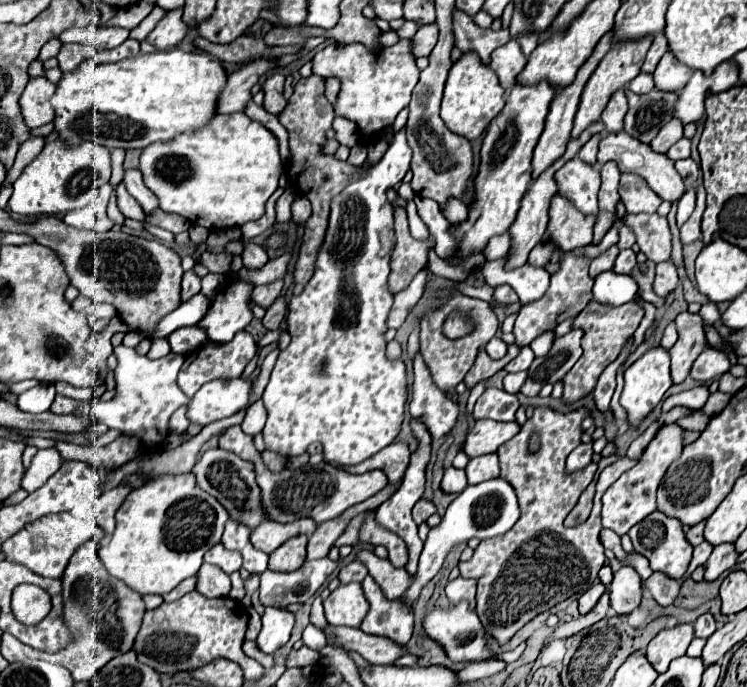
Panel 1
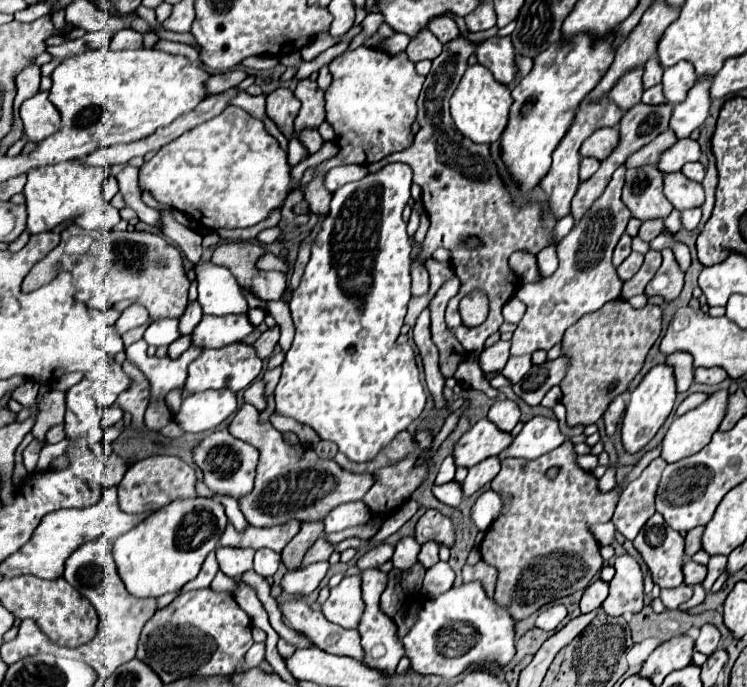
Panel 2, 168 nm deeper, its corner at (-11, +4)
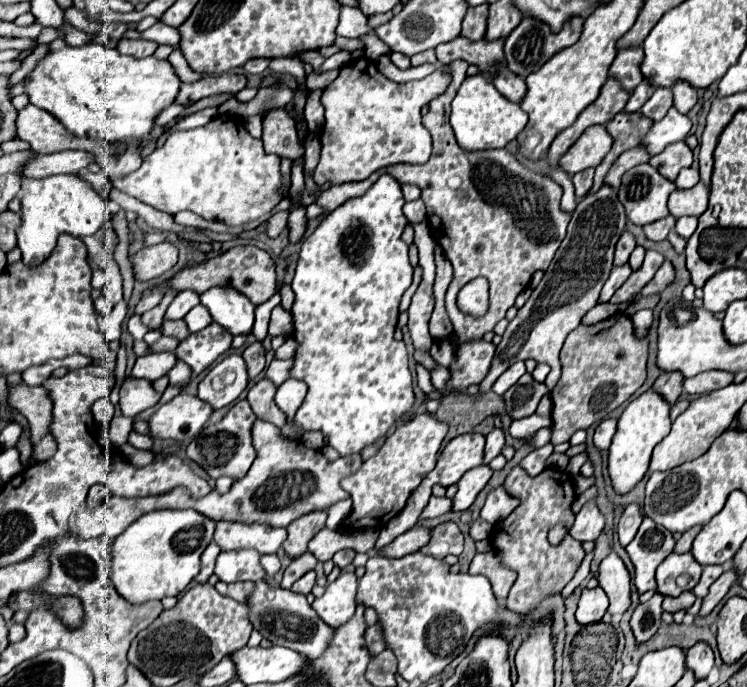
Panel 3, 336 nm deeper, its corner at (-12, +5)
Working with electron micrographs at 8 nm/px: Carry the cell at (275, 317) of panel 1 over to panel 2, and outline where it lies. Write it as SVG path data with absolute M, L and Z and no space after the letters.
M279 325L267 329L267 331L253 343L253 347L259 351L259 357L265 359L265 357L269 357L269 355L273 353L273 347L277 345L277 341L279 341Z

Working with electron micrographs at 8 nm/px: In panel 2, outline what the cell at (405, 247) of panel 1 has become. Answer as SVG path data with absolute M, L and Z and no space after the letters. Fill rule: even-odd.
M459 35L455 37L453 41L445 43L443 45L443 51L439 57L433 59L433 67L431 67L431 73L425 77L425 83L423 83L423 91L417 99L417 107L419 107L419 113L417 113L417 123L419 123L419 131L411 143L411 147L399 151L399 153L393 153L385 159L381 159L379 163L373 163L369 165L369 171L377 171L381 169L383 165L387 163L393 163L393 161L401 161L401 163L407 163L411 165L413 169L413 181L417 185L421 185L423 193L421 193L421 201L423 201L423 207L425 207L425 213L431 217L431 227L427 231L427 237L423 241L423 247L417 247L415 241L411 241L413 245L413 255L417 255L415 259L411 259L411 263L419 261L419 263L425 263L427 257L431 257L435 253L437 247L445 247L445 249L453 249L453 263L455 263L455 273L457 277L461 279L461 293L456 295L448 303L445 312L445 321L447 327L453 331L453 335L461 341L461 345L467 349L467 351L477 351L481 353L483 351L483 343L485 339L499 331L501 323L503 323L503 315L501 315L501 307L515 295L517 291L517 277L513 275L513 271L509 269L507 265L507 259L513 251L519 251L519 249L527 249L531 253L539 253L543 247L547 247L551 241L553 241L553 235L551 235L551 229L555 225L555 219L551 217L547 205L545 205L545 217L541 219L541 207L537 203L531 203L527 207L515 207L513 205L513 199L511 195L505 191L501 179L499 179L499 173L497 173L497 167L495 163L491 161L489 157L489 145L479 145L479 143L473 143L469 137L465 137L463 133L457 131L453 119L451 119L451 113L449 113L449 99L453 95L453 91L457 89L465 69L467 69L467 59L469 55L475 51L475 43L471 39L467 39L465 35ZM467 235L477 235L481 241L483 241L483 247L479 249L463 249L463 237ZM473 291L483 291L487 297L489 297L489 315L487 319L479 325L479 327L465 327L463 321L461 321L461 315L459 315L459 301L467 295L467 293L473 293Z

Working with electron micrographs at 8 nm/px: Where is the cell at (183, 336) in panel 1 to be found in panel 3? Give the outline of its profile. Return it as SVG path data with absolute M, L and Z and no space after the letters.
M160 352L160 354L148 354L136 360L130 376L132 378L146 378L154 382L156 378L164 376L172 366L176 364L176 356L172 352Z

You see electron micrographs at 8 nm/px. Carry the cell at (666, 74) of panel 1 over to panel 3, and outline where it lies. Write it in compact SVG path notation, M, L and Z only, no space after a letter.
M674 84L672 92L674 92L674 106L678 108L680 114L688 114L698 102L698 94L690 84Z

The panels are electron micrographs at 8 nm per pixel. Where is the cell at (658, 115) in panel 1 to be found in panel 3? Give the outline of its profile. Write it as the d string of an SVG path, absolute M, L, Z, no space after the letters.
M620 112L606 124L606 130L612 136L614 144L612 144L610 152L604 156L604 160L596 166L594 186L590 192L598 190L604 184L604 172L608 172L608 168L612 166L612 160L616 160L616 156L620 156L626 150L636 148L636 144L640 142L640 136L644 136L644 132L648 132L648 126L652 126L652 120L642 116L640 112L634 112L634 114Z

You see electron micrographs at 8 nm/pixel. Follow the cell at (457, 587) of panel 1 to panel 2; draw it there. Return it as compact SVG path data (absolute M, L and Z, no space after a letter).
M479 561L477 565L465 565L463 567L463 581L471 583L471 581L479 581L487 593L487 597L493 597L495 591L495 581L497 581L497 571L487 565L485 561Z

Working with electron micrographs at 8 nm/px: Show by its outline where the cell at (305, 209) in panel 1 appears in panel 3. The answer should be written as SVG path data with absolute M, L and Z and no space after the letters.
M278 210L278 212L274 212L274 214L270 216L268 224L266 224L266 234L268 234L270 238L276 238L276 236L286 228L288 216L290 216L288 210Z

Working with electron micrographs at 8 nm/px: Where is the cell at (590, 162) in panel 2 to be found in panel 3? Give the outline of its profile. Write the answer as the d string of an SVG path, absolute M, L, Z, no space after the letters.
M588 168L586 172L578 172L576 176L572 176L572 182L574 182L574 192L576 192L576 198L584 198L590 188L592 188L592 178L594 178L594 168Z

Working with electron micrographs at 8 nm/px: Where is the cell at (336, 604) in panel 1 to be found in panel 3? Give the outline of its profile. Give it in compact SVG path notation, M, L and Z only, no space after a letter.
M342 572L324 592L324 596L312 602L318 616L330 626L338 628L348 622L356 610L356 588L358 578L352 572Z

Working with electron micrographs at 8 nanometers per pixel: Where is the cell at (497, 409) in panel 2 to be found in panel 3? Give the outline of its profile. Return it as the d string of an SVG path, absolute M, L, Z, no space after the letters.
M494 428L488 438L486 438L486 446L484 446L484 462L482 464L490 464L492 458L496 458L504 448L504 430L502 428Z

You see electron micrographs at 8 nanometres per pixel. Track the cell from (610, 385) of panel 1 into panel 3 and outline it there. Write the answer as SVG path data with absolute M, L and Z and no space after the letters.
M612 418L600 422L600 426L596 428L596 432L594 432L594 446L600 452L608 450L610 442L612 442L612 436L614 436L614 430L616 430L616 420L612 420Z

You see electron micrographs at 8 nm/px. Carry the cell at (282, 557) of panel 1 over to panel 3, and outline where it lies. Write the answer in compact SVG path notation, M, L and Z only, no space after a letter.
M314 510L306 516L296 518L292 524L288 524L288 538L284 540L282 548L290 558L298 558L306 552L308 542L324 528L326 524L326 510Z

